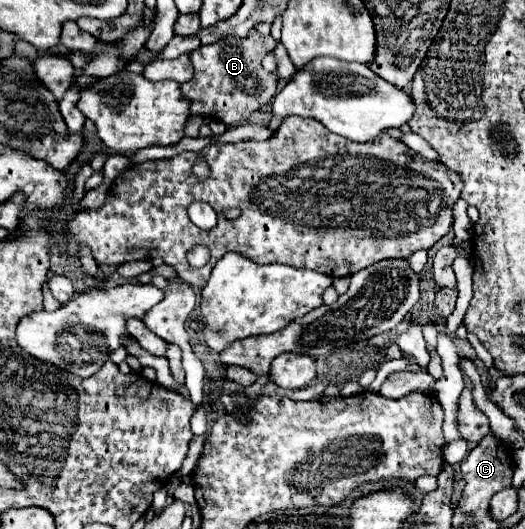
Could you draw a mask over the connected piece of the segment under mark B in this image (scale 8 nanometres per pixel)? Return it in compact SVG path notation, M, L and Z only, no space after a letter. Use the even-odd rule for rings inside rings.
M259 31L249 33L249 37L227 37L213 45L203 45L195 49L189 57L195 67L195 77L181 85L181 91L191 99L193 115L207 115L211 119L223 121L225 125L243 123L253 111L265 107L277 93L279 77L267 73L261 67L267 51L275 49L277 41L271 35L261 35Z

